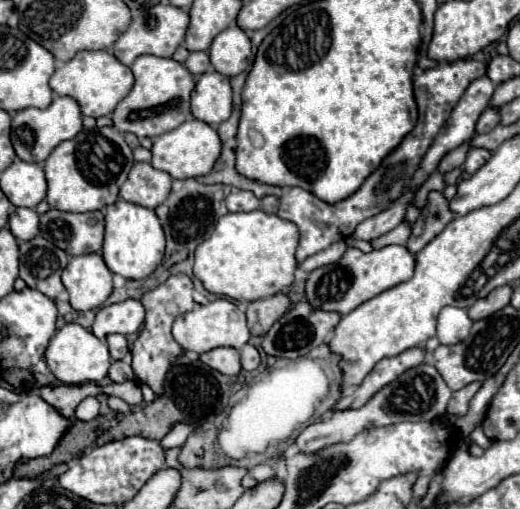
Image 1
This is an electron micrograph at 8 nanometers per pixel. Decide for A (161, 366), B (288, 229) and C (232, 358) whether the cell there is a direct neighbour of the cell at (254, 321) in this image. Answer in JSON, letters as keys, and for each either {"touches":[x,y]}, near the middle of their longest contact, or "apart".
{"A":"apart","B":{"touches":[265,297]},"C":"apart"}

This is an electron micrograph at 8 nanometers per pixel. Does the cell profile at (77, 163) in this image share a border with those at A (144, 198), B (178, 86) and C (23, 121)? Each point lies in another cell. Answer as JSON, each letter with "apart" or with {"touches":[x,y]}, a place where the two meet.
{"A":{"touches":[125,180]},"B":{"touches":[116,129]},"C":{"touches":[60,143]}}

